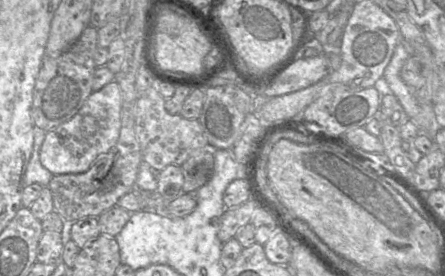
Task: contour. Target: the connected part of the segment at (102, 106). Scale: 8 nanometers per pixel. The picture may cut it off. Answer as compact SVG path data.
M115 80L92 92L77 114L46 133L40 149L41 164L53 175L86 172L97 158L116 145L121 129L121 106L121 91Z

